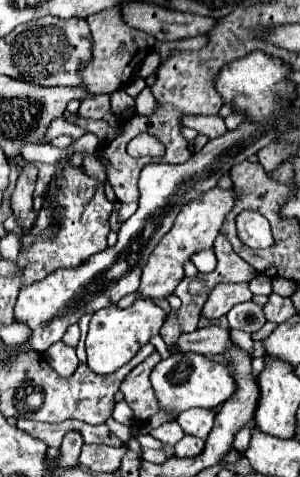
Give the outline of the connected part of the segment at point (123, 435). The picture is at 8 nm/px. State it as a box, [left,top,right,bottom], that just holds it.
[106,417,131,443]

